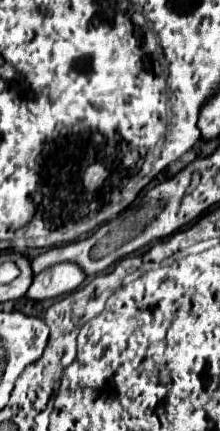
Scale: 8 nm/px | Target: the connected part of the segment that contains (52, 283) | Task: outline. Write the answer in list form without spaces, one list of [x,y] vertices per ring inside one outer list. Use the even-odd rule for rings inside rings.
[[[64,261],[64,263],[58,263],[54,267],[38,273],[26,295],[30,299],[60,297],[64,293],[78,289],[84,283],[84,279],[86,279],[86,273],[82,271],[80,265]]]

